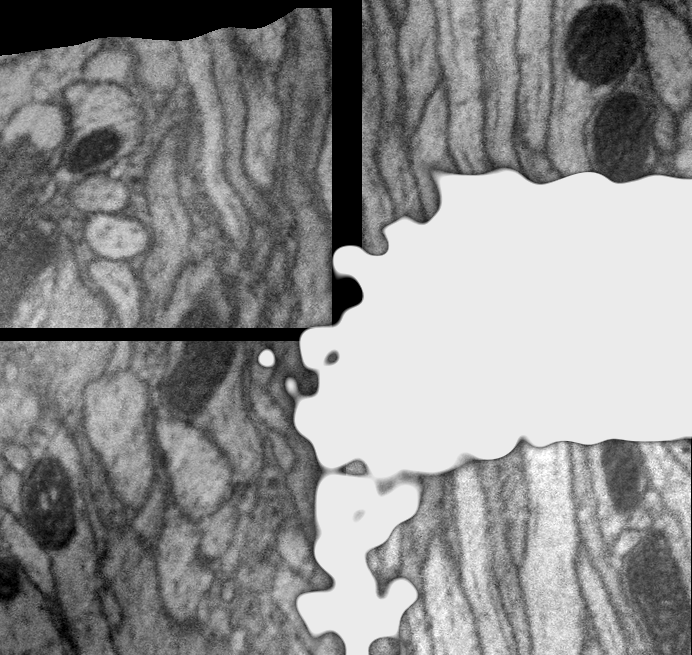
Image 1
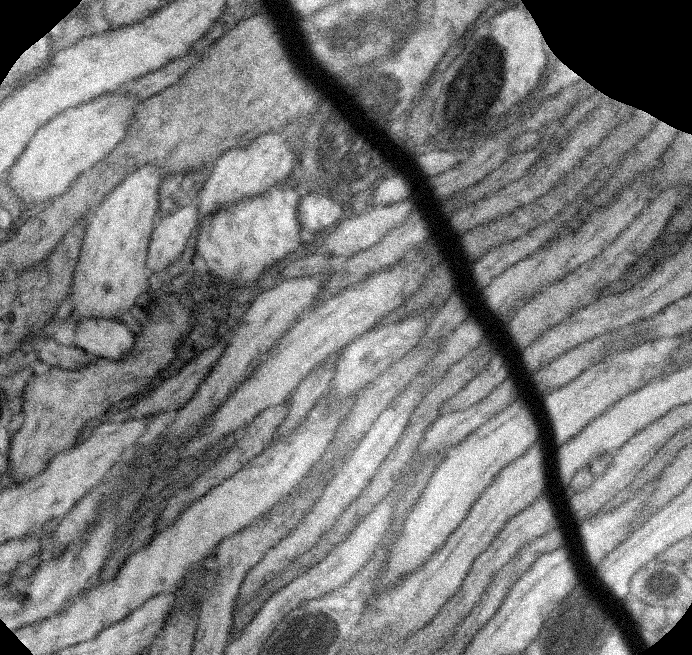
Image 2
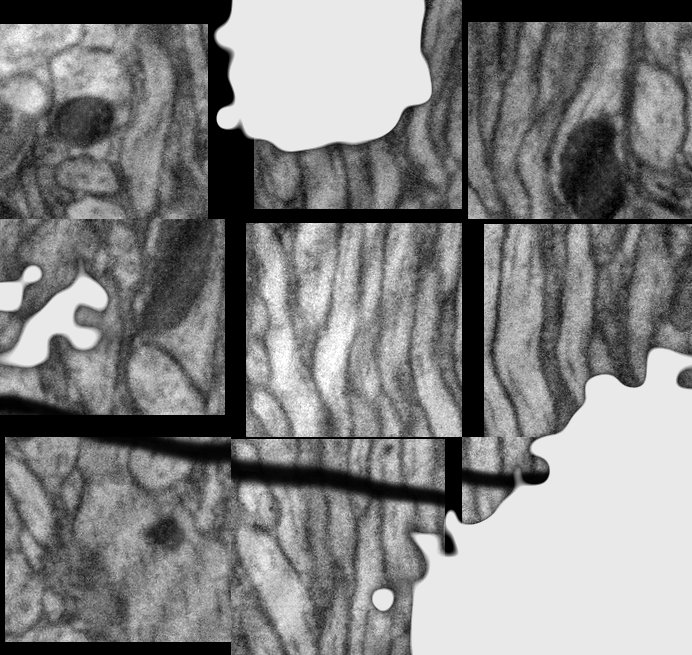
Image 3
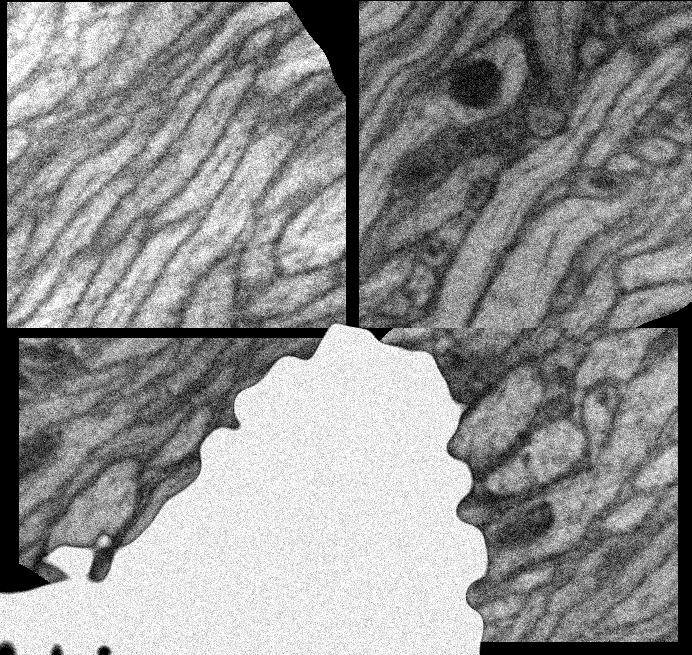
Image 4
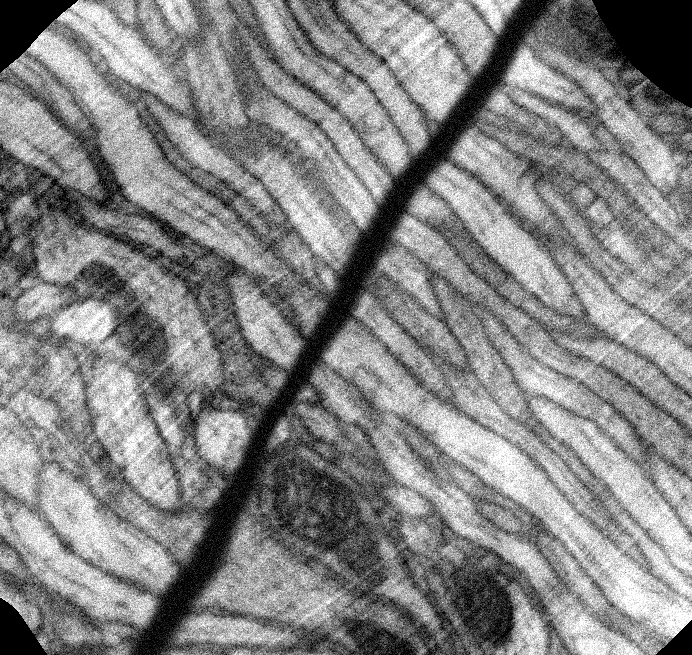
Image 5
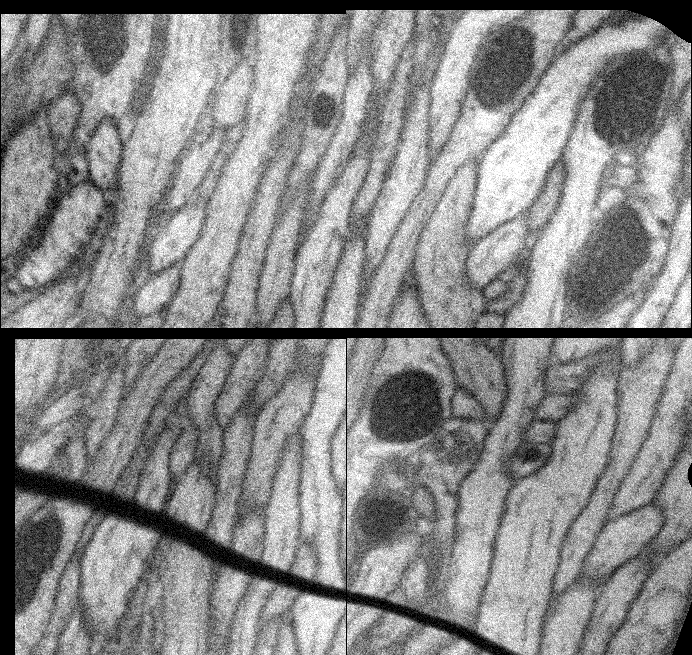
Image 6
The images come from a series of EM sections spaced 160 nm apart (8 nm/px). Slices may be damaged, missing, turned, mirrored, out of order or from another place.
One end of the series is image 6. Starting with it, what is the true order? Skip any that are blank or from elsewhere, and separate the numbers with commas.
6, 4, 1, 3, 5, 2

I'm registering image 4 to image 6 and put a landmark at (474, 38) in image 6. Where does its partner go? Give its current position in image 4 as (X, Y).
(312, 105)

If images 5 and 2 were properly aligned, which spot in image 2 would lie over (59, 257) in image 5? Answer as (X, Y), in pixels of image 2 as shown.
(58, 383)

